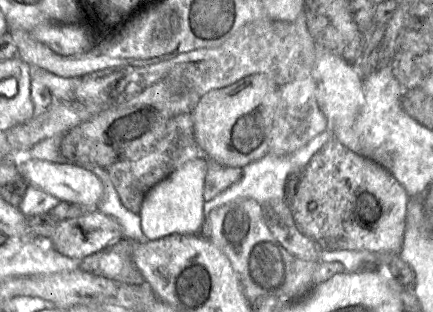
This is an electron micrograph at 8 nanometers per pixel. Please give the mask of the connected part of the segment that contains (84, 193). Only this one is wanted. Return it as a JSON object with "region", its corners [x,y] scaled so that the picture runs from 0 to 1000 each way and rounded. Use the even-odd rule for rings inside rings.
{"region":[[[48,500],[37,529],[69,596],[85,599],[136,644],[180,654],[199,673],[224,673],[222,660],[238,625],[233,577],[208,545],[169,522],[132,522],[72,503]]]}

